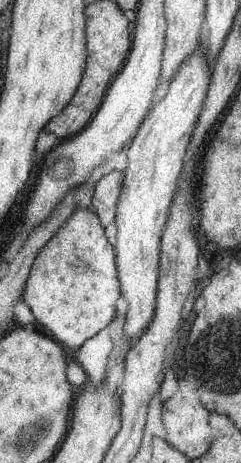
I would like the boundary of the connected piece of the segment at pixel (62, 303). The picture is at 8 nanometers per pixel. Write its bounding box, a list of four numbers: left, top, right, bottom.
[22,171,123,353]

